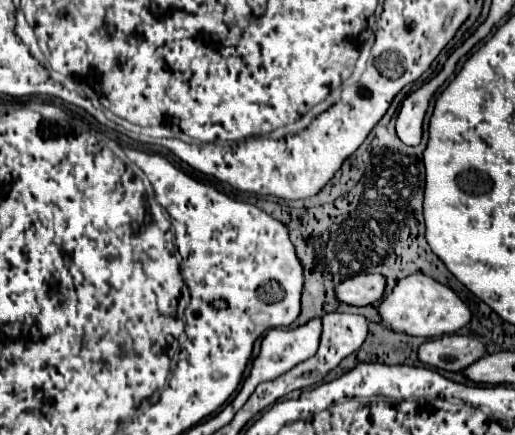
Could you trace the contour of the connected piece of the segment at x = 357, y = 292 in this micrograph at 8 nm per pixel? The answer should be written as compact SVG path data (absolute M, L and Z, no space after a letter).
M358 274L350 280L344 280L336 290L336 300L352 306L376 304L384 294L386 280L380 274Z

